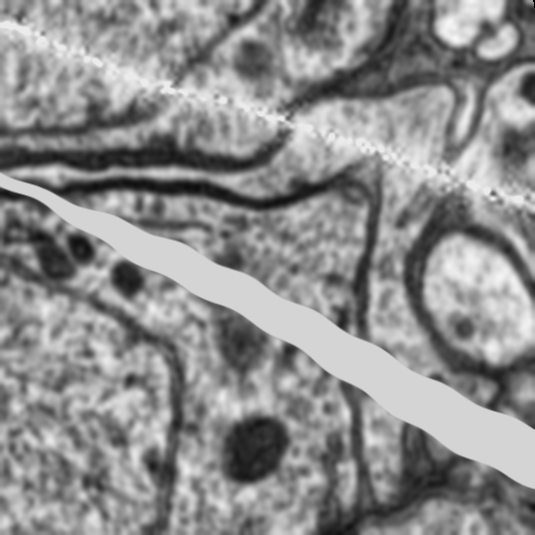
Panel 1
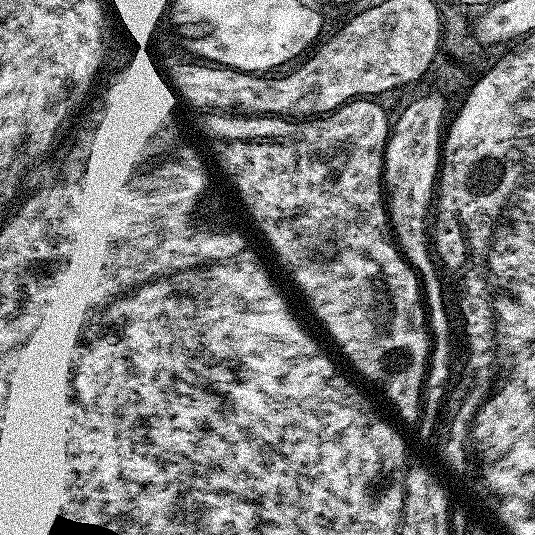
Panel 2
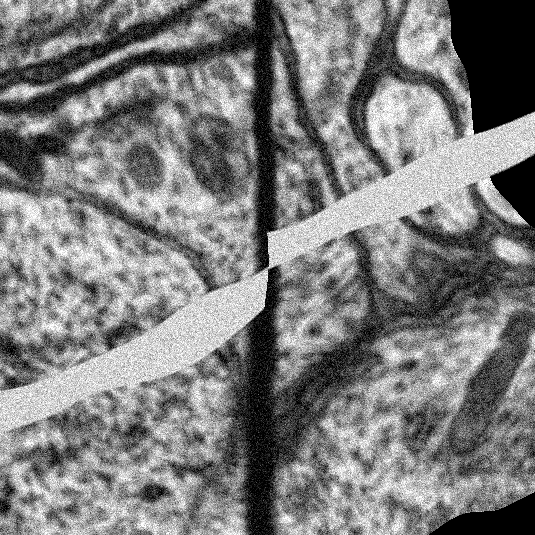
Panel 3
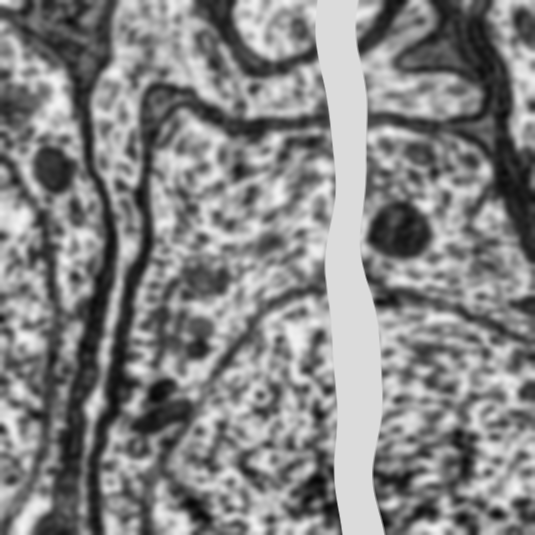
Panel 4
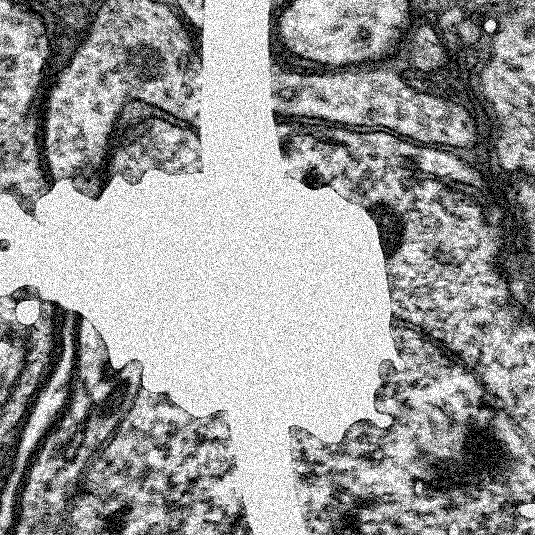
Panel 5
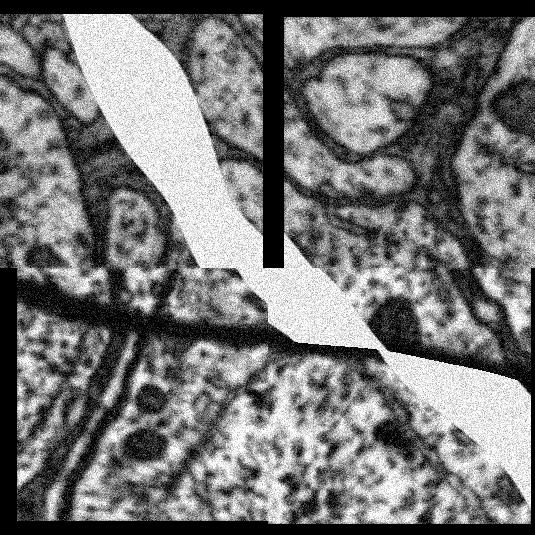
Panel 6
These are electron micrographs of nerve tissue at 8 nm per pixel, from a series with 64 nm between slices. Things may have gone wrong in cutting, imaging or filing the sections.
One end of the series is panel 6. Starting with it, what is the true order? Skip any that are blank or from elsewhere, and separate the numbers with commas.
6, 2, 3, 4, 1, 5

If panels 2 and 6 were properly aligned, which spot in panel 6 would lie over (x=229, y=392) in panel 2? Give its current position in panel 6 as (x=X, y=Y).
(x=292, y=512)

